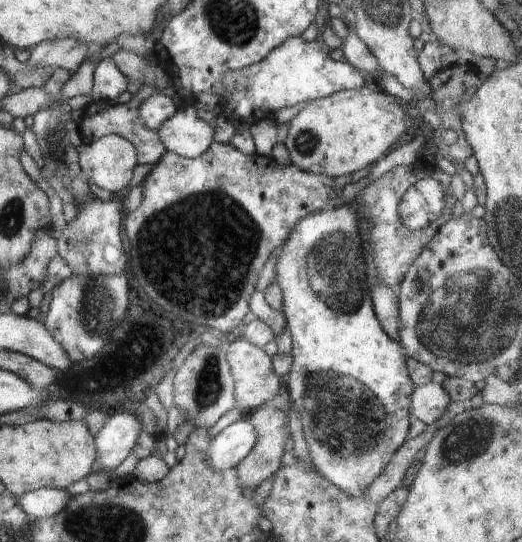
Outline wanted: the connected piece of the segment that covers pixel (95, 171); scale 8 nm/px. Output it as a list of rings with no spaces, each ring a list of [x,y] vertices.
[[[107,134],[94,142],[82,143],[75,147],[79,155],[79,165],[88,183],[110,191],[112,194],[123,192],[133,179],[133,169],[137,164],[137,151],[132,143],[120,135]]]

